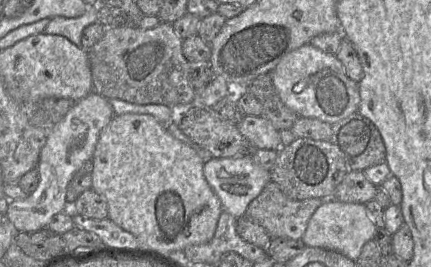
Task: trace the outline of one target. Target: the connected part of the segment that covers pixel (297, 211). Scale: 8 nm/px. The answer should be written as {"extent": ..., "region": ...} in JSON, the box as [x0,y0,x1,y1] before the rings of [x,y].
{"extent":[245,181,325,239],"region":[[[269,181],[253,199],[245,215],[261,225],[273,237],[301,239],[315,210],[325,199],[295,200]]]}

